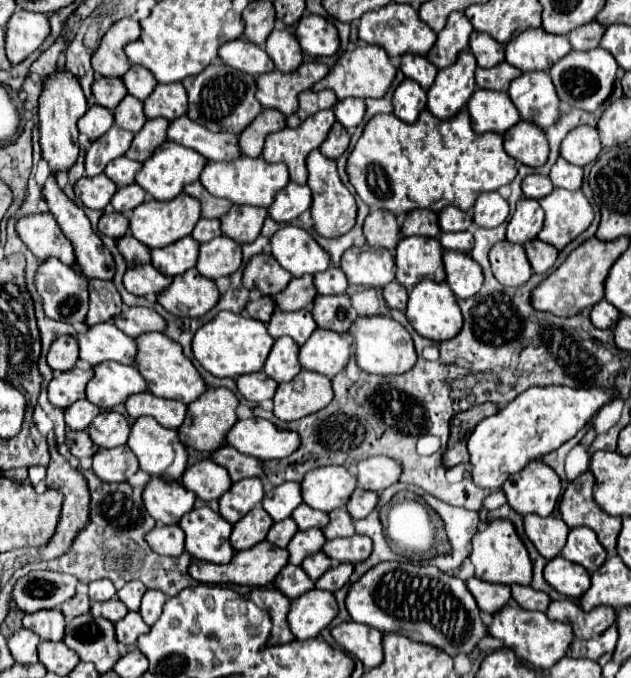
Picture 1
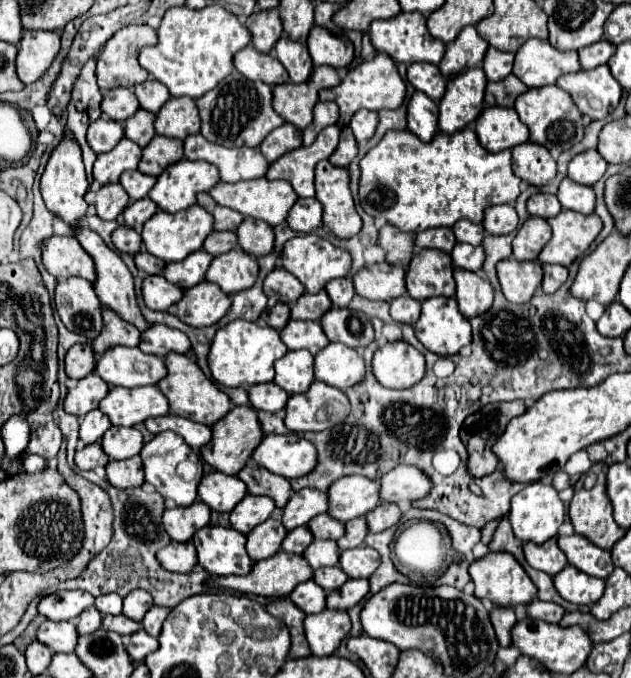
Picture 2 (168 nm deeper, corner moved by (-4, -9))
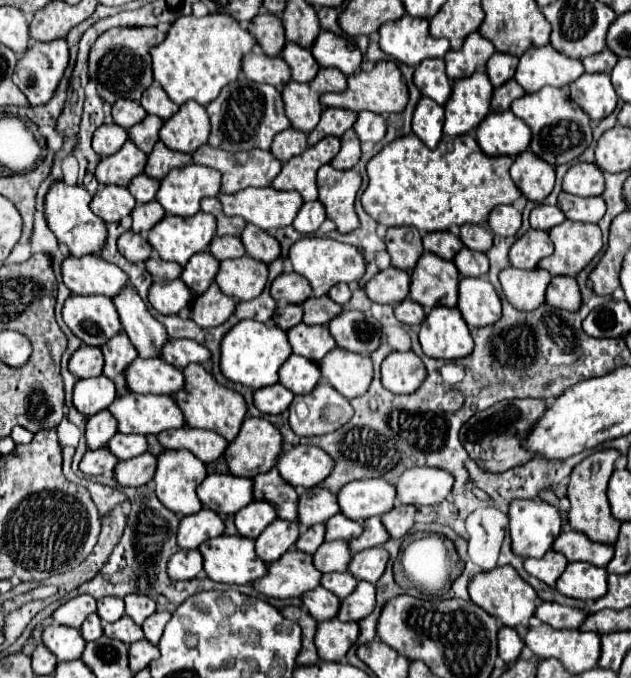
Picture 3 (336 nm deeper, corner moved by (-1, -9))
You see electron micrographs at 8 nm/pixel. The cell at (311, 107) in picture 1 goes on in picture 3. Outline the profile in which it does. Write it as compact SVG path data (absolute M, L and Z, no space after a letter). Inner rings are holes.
M325 107L319 125L309 133L307 143L315 145L319 143L323 137L333 135L333 137L341 137L347 129L353 127L357 119L357 113L347 111L347 109L335 109L335 107Z

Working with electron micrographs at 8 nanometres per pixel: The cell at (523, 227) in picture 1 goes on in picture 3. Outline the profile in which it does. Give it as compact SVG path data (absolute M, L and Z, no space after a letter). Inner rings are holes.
M529 229L523 237L519 237L511 251L509 259L511 265L517 269L535 269L537 263L543 257L549 257L553 253L553 241L549 239L549 233Z

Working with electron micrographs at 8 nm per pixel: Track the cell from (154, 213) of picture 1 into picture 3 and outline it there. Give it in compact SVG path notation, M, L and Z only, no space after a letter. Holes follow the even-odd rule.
M199 211L193 217L165 215L149 231L149 243L163 261L185 265L195 253L205 251L215 237L215 217Z

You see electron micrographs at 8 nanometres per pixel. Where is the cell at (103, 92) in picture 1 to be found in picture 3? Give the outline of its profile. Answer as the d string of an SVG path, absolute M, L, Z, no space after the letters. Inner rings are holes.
M119 99L119 103L113 105L113 121L117 125L121 125L123 129L131 129L139 121L143 121L145 117L147 117L147 111L135 101Z

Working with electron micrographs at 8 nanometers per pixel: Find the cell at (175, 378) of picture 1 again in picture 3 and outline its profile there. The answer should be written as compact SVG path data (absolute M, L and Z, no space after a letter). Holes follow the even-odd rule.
M191 365L187 371L183 371L187 377L187 387L179 391L179 395L173 395L173 399L179 403L181 411L187 415L187 425L195 429L207 429L215 431L227 441L233 441L241 429L241 423L247 415L247 403L241 393L227 389L215 381L211 373L207 373L201 365Z

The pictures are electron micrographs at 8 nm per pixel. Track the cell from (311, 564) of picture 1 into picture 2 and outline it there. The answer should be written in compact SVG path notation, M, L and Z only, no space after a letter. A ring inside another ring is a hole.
M322 567L322 569L316 569L314 571L314 577L312 577L326 593L330 593L330 591L334 591L334 589L338 589L346 579L348 579L348 575L340 569L340 567Z

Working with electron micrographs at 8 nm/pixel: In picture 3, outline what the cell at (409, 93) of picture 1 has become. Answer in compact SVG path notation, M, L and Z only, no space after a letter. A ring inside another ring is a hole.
M421 97L413 115L413 133L429 149L435 149L443 137L443 107L427 97Z

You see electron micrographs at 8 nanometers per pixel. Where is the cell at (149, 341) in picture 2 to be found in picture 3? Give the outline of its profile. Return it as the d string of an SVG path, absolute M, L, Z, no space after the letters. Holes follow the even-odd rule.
M171 339L163 349L163 359L177 369L185 369L191 363L207 363L211 359L211 353L197 341Z

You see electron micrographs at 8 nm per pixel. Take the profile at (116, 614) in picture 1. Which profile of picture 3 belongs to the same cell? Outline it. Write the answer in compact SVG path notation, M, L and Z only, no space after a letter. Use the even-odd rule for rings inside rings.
M123 615L119 621L106 623L104 625L104 635L109 638L119 639L125 645L131 645L135 641L145 639L143 637L143 629L139 625L135 625L133 619L129 619L127 615Z

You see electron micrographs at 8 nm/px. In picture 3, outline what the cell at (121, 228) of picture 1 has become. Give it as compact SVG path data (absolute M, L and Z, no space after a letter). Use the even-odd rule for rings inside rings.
M125 231L117 243L119 243L121 255L133 263L147 261L153 253L153 247L149 245L149 241L143 235L133 233L133 231Z

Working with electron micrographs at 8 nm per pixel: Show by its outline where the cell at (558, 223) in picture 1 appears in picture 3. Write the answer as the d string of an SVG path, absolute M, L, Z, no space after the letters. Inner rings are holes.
M565 221L559 227L555 227L555 231L549 231L551 241L555 243L555 253L547 259L539 261L541 269L547 269L551 275L567 275L567 277L575 277L583 267L587 267L595 255L601 251L603 247L603 239L601 239L601 229L597 225L589 225L589 223L571 223Z

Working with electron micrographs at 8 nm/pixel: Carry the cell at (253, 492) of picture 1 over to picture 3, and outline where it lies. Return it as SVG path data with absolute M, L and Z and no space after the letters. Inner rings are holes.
M253 501L253 503L243 507L235 515L235 525L237 525L237 531L243 537L257 539L263 533L263 529L269 523L273 523L275 519L277 519L277 513L275 513L275 507L271 507L271 503L267 503L267 501Z

